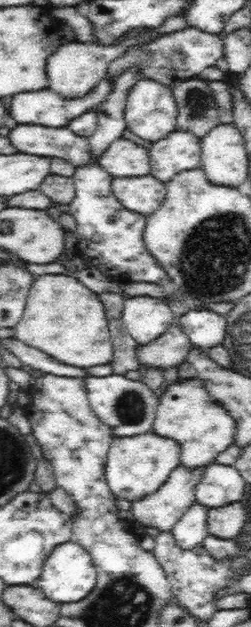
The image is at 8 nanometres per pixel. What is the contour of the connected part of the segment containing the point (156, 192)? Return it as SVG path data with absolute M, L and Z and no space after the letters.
M151 175L135 179L113 179L113 196L128 210L148 216L162 206L167 189L164 183Z

